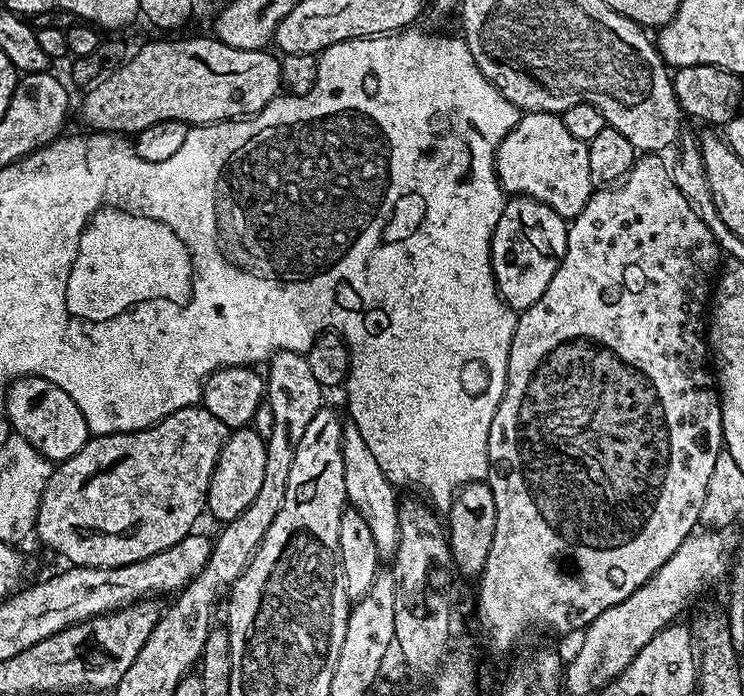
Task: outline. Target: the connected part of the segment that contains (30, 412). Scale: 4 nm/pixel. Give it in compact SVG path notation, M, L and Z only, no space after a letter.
M21 376L8 385L6 395L3 411L13 433L34 446L40 456L50 462L69 460L86 446L90 437L86 418L82 410L78 410L74 398L70 398L66 390L54 386L54 382L41 376Z

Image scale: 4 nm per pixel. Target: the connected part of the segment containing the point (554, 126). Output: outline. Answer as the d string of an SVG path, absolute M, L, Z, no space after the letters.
M524 112L517 119L496 151L496 176L505 193L540 200L569 222L582 214L594 191L587 143L574 138L555 112Z

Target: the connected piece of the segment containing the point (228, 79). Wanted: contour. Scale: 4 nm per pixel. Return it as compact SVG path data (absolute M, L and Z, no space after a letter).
M188 36L185 40L152 40L142 45L119 68L83 93L81 118L96 134L135 134L163 120L180 120L189 126L203 126L218 124L221 120L255 116L271 100L281 95L281 61L272 57L271 51L234 50L234 46L226 46L222 41L208 36Z

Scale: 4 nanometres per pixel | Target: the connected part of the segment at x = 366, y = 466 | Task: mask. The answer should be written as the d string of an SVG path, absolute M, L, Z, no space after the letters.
M348 422L344 426L342 438L342 470L346 474L346 494L348 504L356 508L362 518L366 518L366 526L370 526L370 534L374 537L374 546L378 546L381 557L395 557L398 550L400 530L398 524L398 510L400 500L396 492L397 485L390 483L382 466L378 466L374 453L366 446L366 438L358 434L358 426Z

